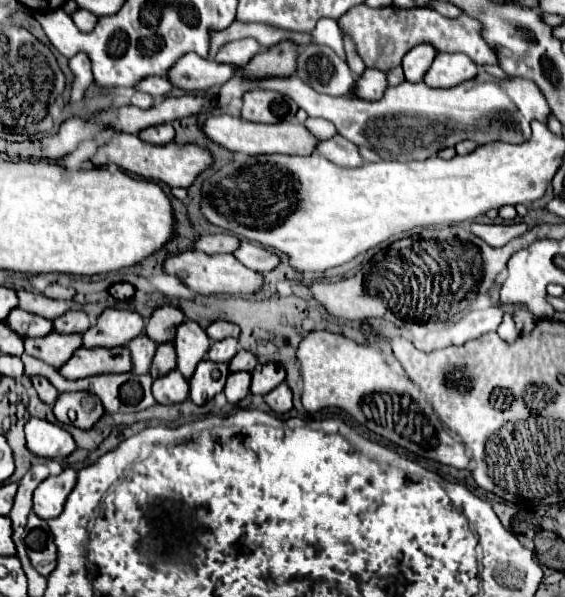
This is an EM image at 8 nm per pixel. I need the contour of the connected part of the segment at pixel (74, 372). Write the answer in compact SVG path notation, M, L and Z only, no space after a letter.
M79 347L73 357L59 369L65 379L83 379L101 373L125 373L131 371L131 353L125 347L113 349L87 349Z

